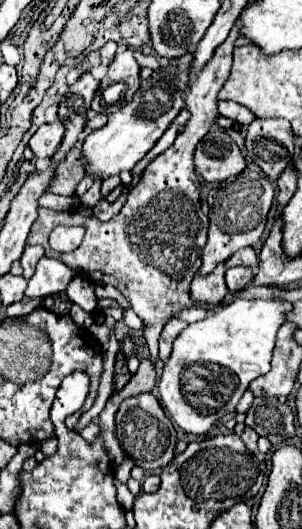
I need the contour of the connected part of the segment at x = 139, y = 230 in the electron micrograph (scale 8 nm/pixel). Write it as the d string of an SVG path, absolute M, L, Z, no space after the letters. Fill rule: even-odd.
M235 24L227 40L215 50L213 58L207 62L185 96L185 106L191 112L191 120L185 124L185 130L175 138L173 146L169 146L145 168L141 182L129 192L125 206L115 218L109 222L99 222L95 216L85 218L73 210L55 212L41 208L27 240L27 244L41 244L47 256L59 258L69 268L79 268L91 282L115 286L145 324L145 340L153 364L159 362L159 334L167 320L185 308L201 306L201 302L191 298L191 282L199 270L199 258L207 242L209 218L201 212L201 184L199 176L195 174L193 154L197 142L209 132L219 114L217 92L231 72L231 52L237 38L239 26ZM59 224L83 224L87 228L87 234L77 250L69 254L51 250L49 234Z

